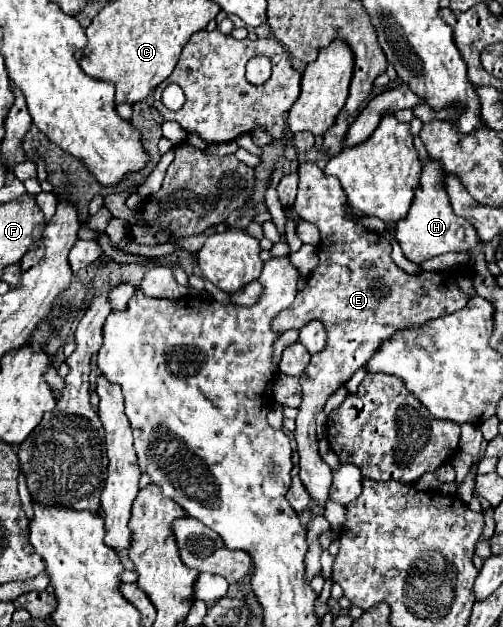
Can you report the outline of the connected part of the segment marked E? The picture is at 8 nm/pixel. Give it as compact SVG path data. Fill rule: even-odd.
M305 161L299 165L297 169L299 173L299 191L297 191L297 199L293 203L295 211L309 223L315 223L321 231L321 243L319 243L319 265L311 271L309 279L307 279L307 287L305 291L301 291L297 295L297 299L293 301L291 307L287 307L285 311L281 311L281 315L277 315L273 319L273 331L277 331L279 335L289 329L300 330L309 321L319 319L321 323L325 323L327 329L327 345L321 353L313 355L309 361L309 367L301 373L301 387L303 387L303 401L299 405L299 415L297 415L297 427L295 427L295 441L297 441L297 453L301 457L299 461L299 477L305 485L305 489L309 491L311 499L317 505L325 505L325 501L329 499L329 487L331 487L331 467L321 459L319 451L317 451L317 435L315 435L315 415L317 411L325 405L327 397L347 379L351 379L351 375L363 367L369 361L369 355L373 355L373 351L377 351L377 347L381 347L381 343L385 343L385 339L393 339L393 335L397 331L403 329L413 329L419 325L425 325L427 321L435 319L435 317L443 317L447 313L453 313L457 309L461 309L467 301L469 295L465 295L455 281L447 279L445 273L419 273L419 275L409 275L403 269L399 269L393 259L389 257L391 253L391 245L371 233L369 229L363 227L361 219L355 217L349 207L347 207L347 199L345 199L345 191L339 183L337 177L327 177L315 163Z

